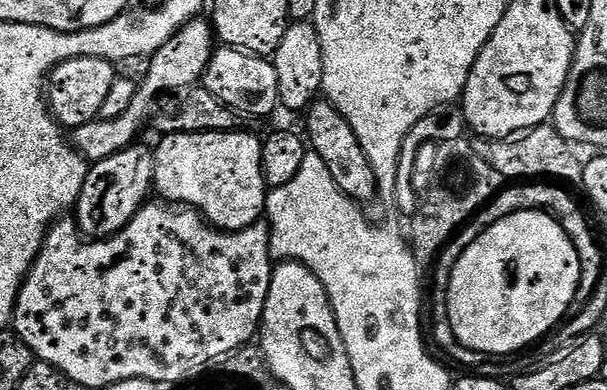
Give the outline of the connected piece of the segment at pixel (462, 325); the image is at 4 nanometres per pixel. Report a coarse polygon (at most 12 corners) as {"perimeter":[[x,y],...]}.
{"perimeter":[[550,212],[489,226],[447,309],[468,353],[507,356],[575,304],[581,262]]}

